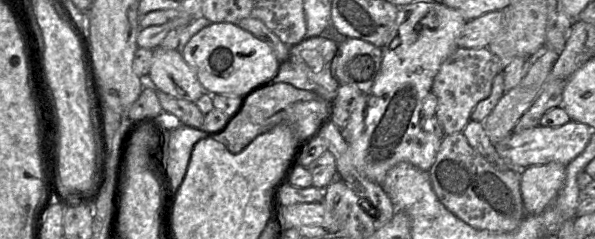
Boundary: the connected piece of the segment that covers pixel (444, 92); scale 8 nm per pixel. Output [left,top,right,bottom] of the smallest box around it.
[431,48,504,135]

